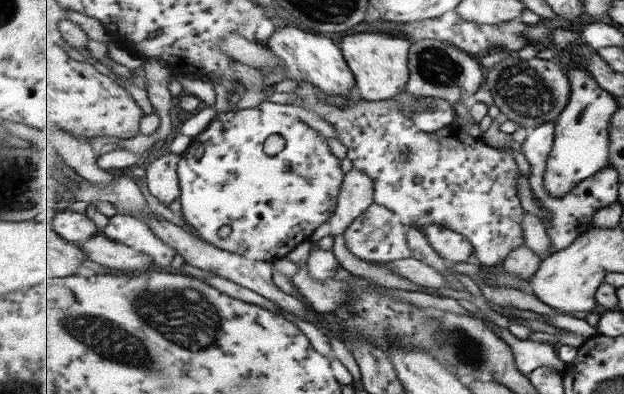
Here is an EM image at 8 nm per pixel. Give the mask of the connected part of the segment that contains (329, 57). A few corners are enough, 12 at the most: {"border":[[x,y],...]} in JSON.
{"border":[[278,28],[289,79],[348,96],[357,76],[333,38]]}

